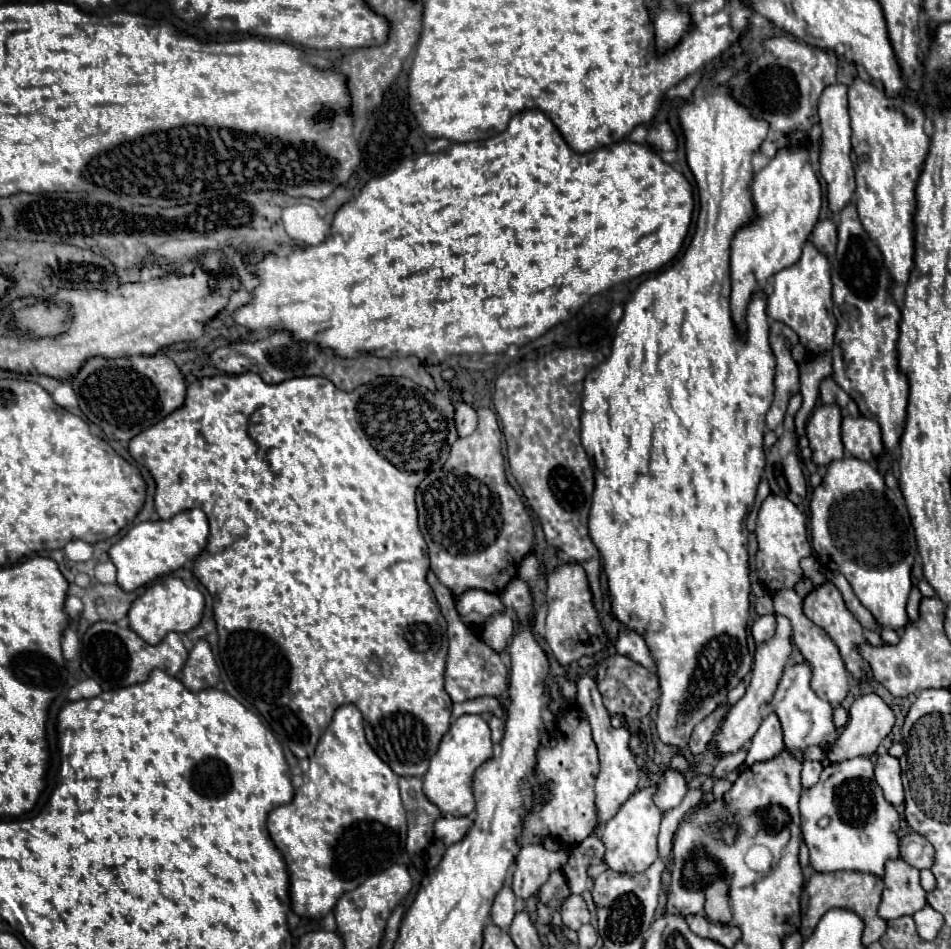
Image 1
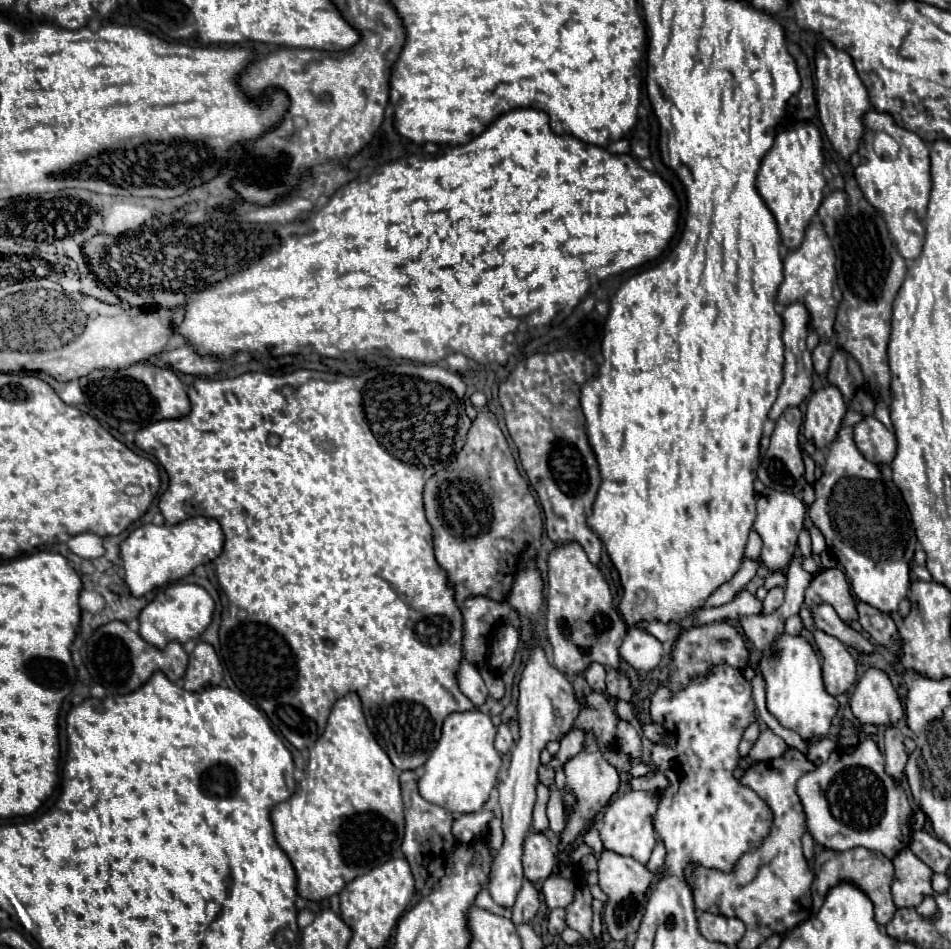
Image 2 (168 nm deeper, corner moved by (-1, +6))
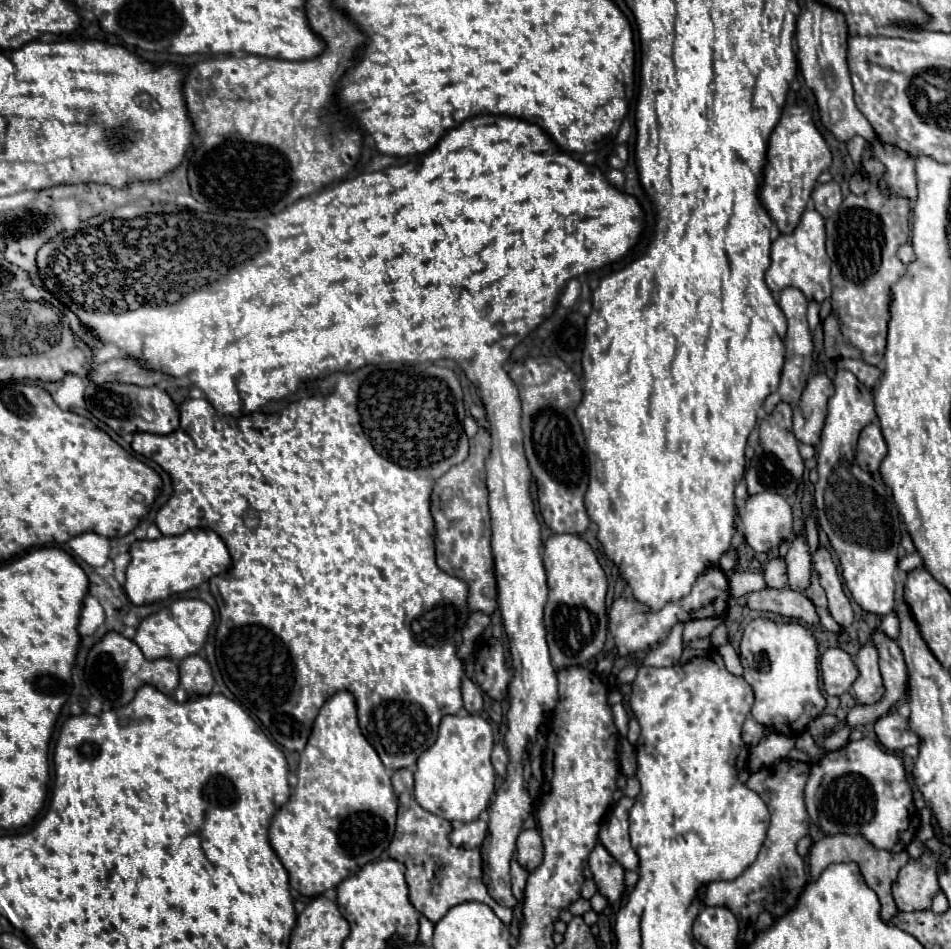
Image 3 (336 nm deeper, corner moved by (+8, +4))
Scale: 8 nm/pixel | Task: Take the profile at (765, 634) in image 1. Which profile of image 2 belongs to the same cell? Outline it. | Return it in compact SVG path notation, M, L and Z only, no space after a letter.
M776 586L776 588L768 590L768 596L766 596L766 600L764 600L764 614L774 612L782 602L784 602L784 588Z

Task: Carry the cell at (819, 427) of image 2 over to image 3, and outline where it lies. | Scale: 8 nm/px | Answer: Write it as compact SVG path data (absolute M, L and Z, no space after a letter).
M825 374L809 378L799 406L793 410L793 434L799 442L819 446L827 418L827 402L833 396L833 382Z

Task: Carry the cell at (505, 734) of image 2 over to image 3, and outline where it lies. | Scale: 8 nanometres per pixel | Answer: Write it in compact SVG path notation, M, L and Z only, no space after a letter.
M495 744L495 748L493 748L493 754L491 754L491 762L493 762L493 766L495 766L495 772L499 774L499 776L505 776L505 770L507 770L507 752L505 752L505 748L503 748L503 744Z

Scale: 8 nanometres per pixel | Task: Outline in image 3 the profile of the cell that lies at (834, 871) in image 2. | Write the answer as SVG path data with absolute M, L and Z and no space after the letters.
M835 834L835 836L823 836L817 840L809 852L809 882L815 882L819 874L829 866L829 864L839 864L839 862L855 862L867 882L867 886L879 896L881 902L881 920L889 922L897 914L897 906L891 896L891 884L895 882L901 866L905 866L909 860L907 852L893 854L885 850L875 850L865 838L861 836L849 836L849 834Z

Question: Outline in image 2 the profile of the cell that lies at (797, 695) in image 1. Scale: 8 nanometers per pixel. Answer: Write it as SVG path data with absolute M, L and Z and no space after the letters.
M790 634L776 636L772 650L760 656L758 670L766 682L766 708L784 728L794 730L804 740L816 740L828 734L830 722L838 712L838 702L826 692L822 666L806 638Z

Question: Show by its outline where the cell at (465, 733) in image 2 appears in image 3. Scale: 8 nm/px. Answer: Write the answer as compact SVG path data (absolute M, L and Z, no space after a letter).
M477 714L445 716L439 726L437 742L421 754L415 768L415 792L417 802L449 820L449 822L471 822L487 808L495 792L495 770L491 764L493 730L491 724Z

